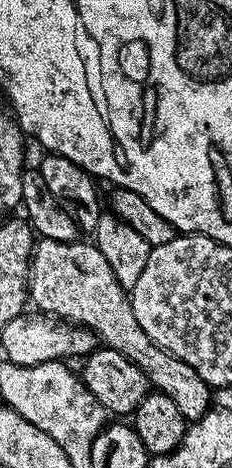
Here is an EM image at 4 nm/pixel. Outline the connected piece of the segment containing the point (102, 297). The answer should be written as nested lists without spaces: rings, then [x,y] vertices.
[[[36,240],[35,254],[31,257],[31,278],[27,284],[30,304],[42,313],[91,329],[106,348],[125,355],[125,359],[141,367],[148,382],[177,403],[186,421],[200,421],[212,408],[212,386],[207,385],[205,379],[201,379],[201,375],[189,367],[189,363],[157,347],[157,343],[153,343],[153,339],[141,331],[141,323],[137,323],[137,315],[133,315],[128,290],[117,283],[113,267],[109,267],[109,262],[98,247],[90,240],[83,240]]]

